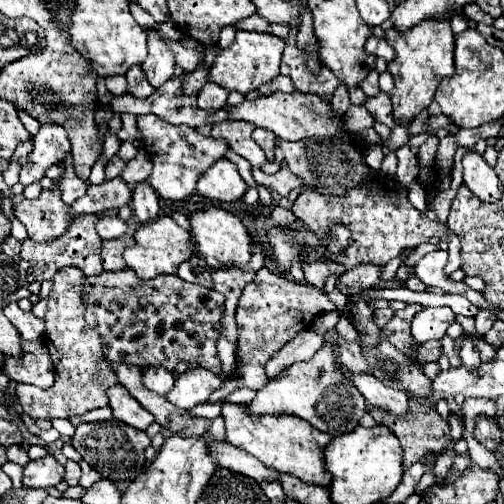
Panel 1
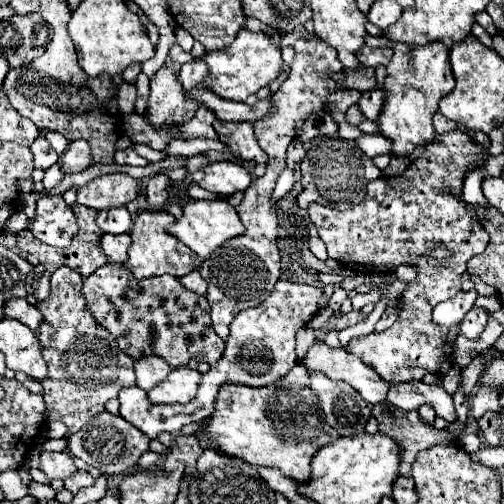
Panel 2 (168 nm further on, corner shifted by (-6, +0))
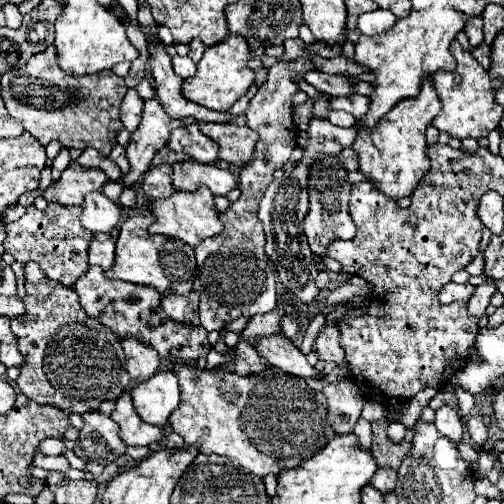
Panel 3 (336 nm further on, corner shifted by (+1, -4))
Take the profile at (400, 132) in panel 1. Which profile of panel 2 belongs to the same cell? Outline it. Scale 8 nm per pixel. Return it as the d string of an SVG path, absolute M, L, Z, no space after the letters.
M361 135L355 139L357 147L369 155L369 157L375 157L375 155L383 155L383 153L389 153L391 151L391 141L381 137L381 135Z

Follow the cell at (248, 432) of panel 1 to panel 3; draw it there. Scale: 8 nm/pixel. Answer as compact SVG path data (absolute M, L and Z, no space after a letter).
M176 365L174 373L180 379L180 405L170 415L170 427L186 441L198 445L202 453L216 453L238 461L246 471L264 479L266 475L280 475L286 469L296 469L308 457L316 455L336 433L326 421L326 407L316 397L314 389L300 377L288 375L278 367L270 367L258 375L242 377L226 369L196 369L190 365Z

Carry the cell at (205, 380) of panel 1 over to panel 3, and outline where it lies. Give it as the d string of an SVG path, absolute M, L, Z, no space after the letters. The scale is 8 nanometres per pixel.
M172 371L156 373L150 381L132 387L130 393L138 415L154 425L166 425L176 405L180 405L178 377Z

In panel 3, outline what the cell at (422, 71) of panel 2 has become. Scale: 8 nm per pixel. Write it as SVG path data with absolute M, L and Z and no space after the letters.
M426 75L422 79L420 93L410 99L398 101L372 129L362 127L352 149L360 157L360 171L366 173L366 177L384 191L390 199L400 199L404 195L410 195L424 177L424 173L430 169L430 159L426 155L426 127L432 123L436 113L440 113L440 97L432 85L432 77Z

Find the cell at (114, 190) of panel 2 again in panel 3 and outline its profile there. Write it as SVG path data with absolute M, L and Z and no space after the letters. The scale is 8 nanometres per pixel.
M70 163L70 167L44 191L42 197L60 205L82 205L88 193L100 193L106 183L110 183L110 179L106 173L100 173L100 169L84 169Z

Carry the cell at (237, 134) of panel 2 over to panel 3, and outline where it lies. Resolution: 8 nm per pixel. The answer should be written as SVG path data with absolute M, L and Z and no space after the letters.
M200 123L204 135L220 145L220 159L228 165L248 165L256 151L258 135L250 127L238 127L234 123Z

